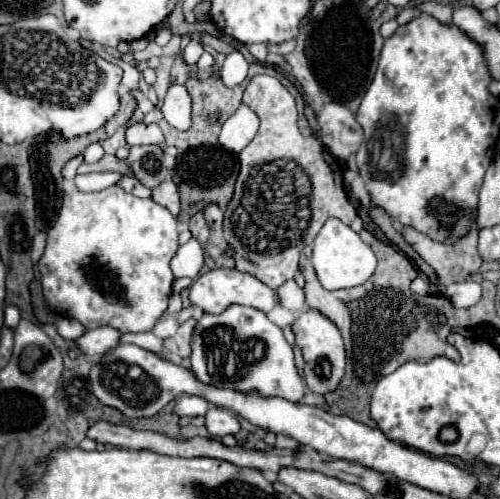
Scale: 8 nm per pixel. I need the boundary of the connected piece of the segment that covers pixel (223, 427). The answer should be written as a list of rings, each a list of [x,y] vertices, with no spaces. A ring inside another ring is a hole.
[[[210,407],[206,413],[206,429],[214,437],[236,435],[236,433],[240,433],[240,421],[232,411]]]

